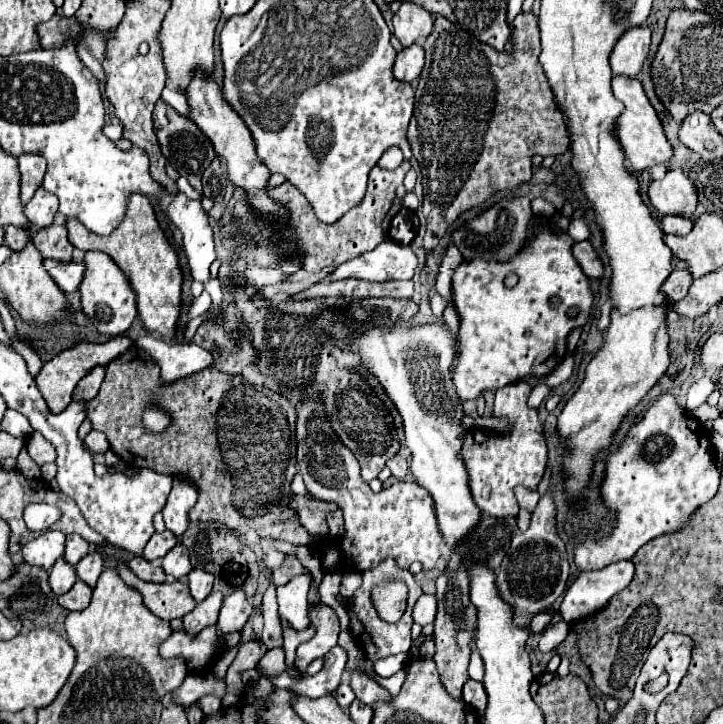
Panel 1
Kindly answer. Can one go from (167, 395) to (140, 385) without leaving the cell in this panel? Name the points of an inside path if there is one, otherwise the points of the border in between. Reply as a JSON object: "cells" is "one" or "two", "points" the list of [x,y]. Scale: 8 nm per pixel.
{"cells":"one","points":[[154,390]]}

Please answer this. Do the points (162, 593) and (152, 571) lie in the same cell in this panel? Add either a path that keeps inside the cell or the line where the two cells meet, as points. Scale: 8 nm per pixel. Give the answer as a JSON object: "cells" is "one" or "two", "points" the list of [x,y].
{"cells":"two","points":[[125,563],[135,576],[138,576],[145,582],[160,584],[168,580]]}

